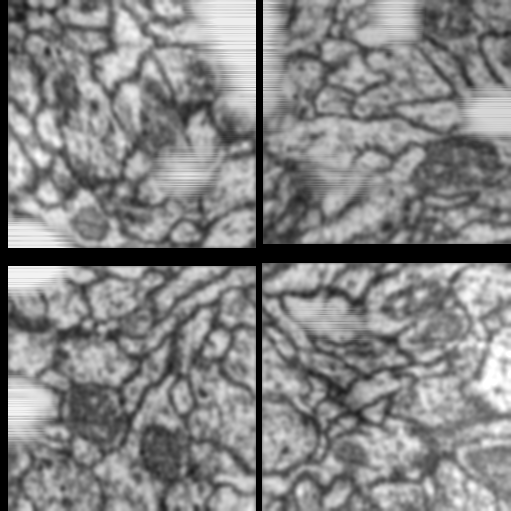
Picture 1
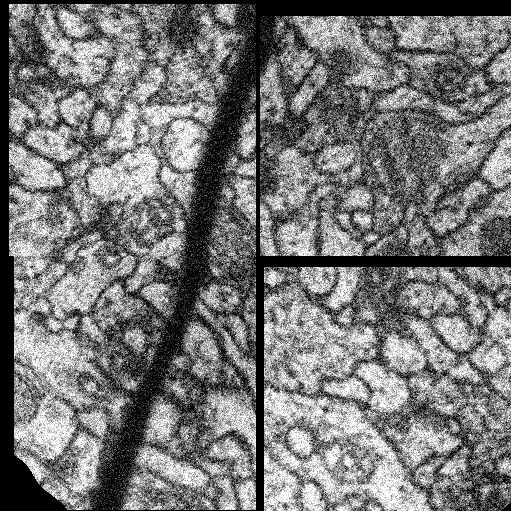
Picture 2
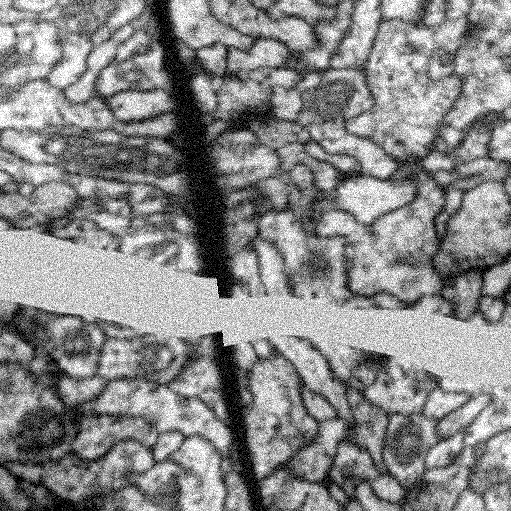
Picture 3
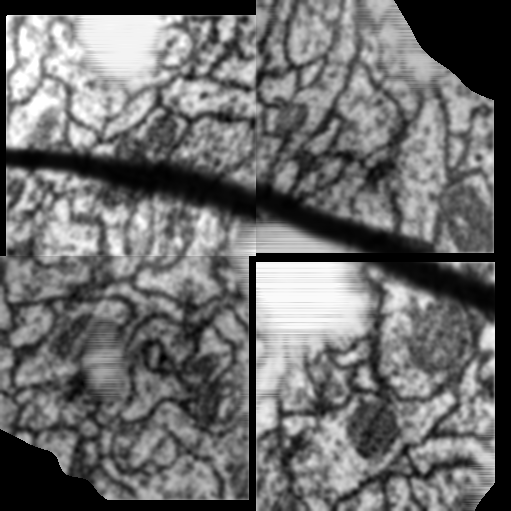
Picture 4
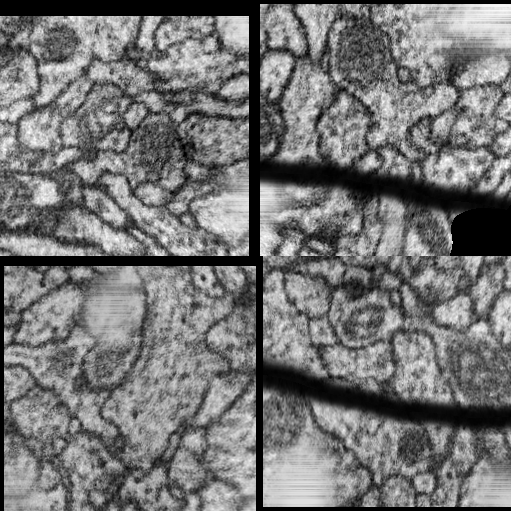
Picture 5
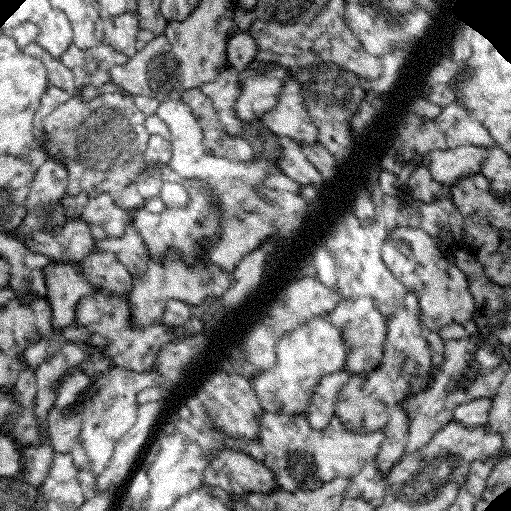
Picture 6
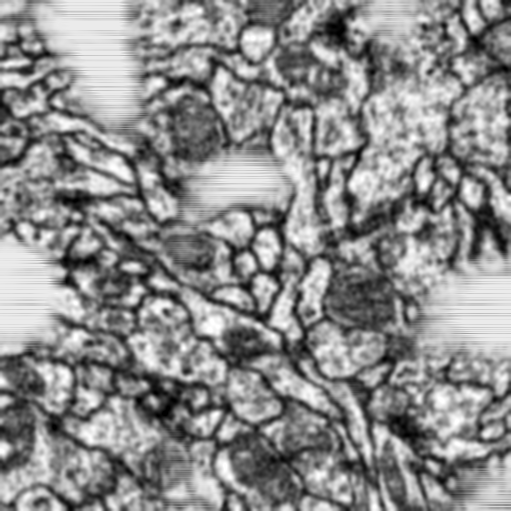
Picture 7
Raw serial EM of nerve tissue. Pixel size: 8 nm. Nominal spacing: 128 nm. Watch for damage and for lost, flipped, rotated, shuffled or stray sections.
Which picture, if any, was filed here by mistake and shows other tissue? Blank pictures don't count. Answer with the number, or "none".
none

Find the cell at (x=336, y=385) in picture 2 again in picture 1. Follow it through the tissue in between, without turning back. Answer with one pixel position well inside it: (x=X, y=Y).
(x=80, y=275)

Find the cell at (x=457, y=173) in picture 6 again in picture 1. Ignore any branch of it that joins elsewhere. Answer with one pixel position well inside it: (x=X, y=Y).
(x=436, y=116)

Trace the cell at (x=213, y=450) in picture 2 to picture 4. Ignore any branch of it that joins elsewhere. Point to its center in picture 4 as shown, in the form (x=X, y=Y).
(x=194, y=97)

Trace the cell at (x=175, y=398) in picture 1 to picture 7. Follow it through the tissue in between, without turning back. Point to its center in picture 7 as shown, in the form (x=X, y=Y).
(x=340, y=351)

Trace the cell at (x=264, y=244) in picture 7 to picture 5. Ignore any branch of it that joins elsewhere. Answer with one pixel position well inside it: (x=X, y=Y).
(x=285, y=32)

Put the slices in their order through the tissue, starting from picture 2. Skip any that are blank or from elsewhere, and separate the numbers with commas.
2, 6, 4, 1, 3, 5, 7

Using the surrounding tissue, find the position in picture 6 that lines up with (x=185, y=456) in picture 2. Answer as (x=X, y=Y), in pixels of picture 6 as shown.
(x=276, y=479)

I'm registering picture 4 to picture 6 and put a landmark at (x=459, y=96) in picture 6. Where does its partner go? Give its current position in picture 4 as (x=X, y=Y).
(x=13, y=407)

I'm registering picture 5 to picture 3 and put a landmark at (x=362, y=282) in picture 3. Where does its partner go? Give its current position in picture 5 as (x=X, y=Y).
(x=393, y=65)

